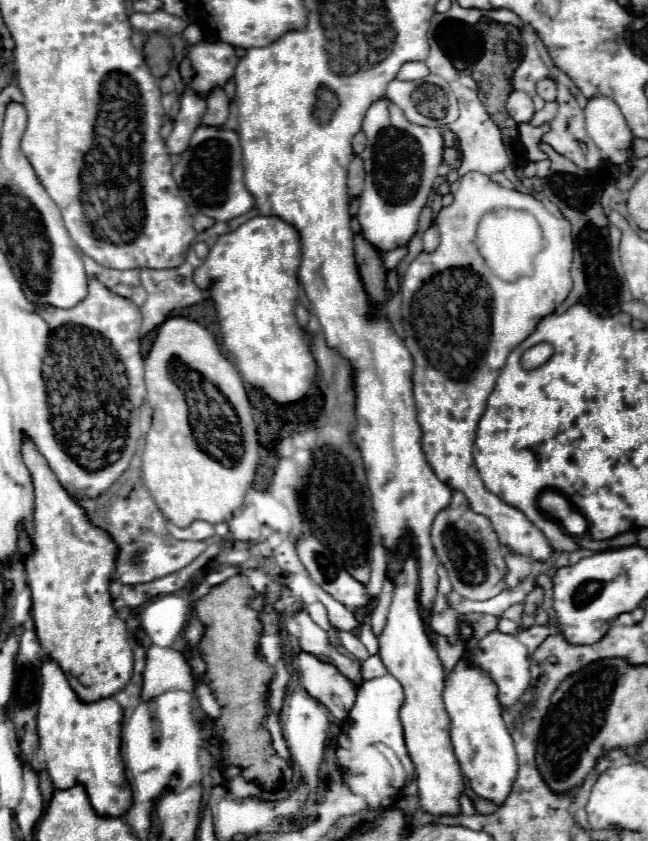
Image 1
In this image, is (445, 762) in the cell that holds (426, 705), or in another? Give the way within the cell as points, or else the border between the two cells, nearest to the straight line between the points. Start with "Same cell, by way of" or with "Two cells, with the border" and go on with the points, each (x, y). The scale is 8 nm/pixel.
Same cell, by way of (419, 740)

